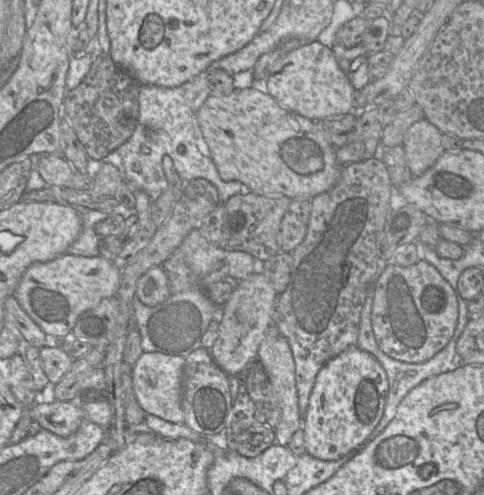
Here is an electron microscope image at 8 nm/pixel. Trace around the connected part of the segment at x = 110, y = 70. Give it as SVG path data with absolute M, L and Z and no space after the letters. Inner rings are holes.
M100 54L82 82L76 88L67 90L61 108L61 121L67 120L73 127L88 158L102 160L130 139L139 118L139 84L112 60L110 54Z

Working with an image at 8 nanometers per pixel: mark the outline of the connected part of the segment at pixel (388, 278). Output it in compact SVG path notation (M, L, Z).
M424 260L407 267L387 265L374 289L371 314L377 344L385 354L402 362L425 362L448 344L457 321L457 293L434 266Z

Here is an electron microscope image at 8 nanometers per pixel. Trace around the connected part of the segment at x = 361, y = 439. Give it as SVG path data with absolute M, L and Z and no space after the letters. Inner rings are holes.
M352 346L331 359L319 372L310 396L303 425L306 451L323 461L338 460L349 453L357 453L367 446L368 437L379 424L388 398L389 383L386 372L370 353Z

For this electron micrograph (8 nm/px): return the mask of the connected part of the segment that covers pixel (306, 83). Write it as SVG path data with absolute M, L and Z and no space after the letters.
M318 41L291 51L283 59L280 71L267 79L265 90L281 106L312 121L354 113L356 90L339 67L332 49Z

